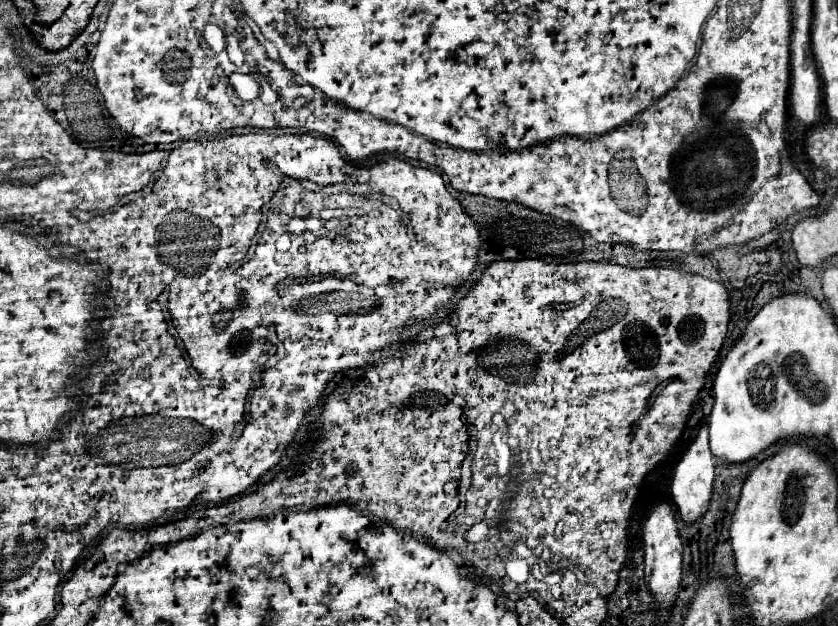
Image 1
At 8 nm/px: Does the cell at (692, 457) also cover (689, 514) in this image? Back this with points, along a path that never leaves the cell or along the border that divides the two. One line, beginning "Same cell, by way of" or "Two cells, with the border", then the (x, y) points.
Same cell, by way of (686, 499), (694, 514)

